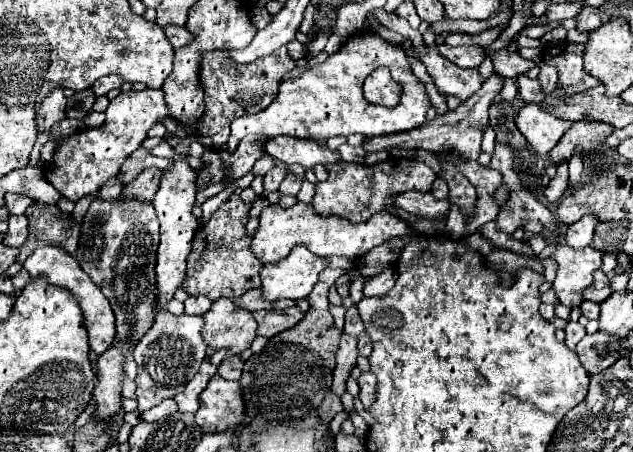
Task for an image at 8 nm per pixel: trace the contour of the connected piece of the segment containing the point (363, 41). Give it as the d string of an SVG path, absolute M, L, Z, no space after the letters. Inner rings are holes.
M365 32L353 36L325 62L303 72L299 78L281 82L279 96L271 106L267 106L263 112L255 116L237 118L235 122L231 122L231 136L235 136L237 140L245 138L247 134L267 134L267 136L287 134L305 140L327 140L331 136L349 136L349 134L363 134L367 138L389 136L423 126L429 108L431 104L425 86L413 76L403 48L389 44L379 34ZM381 66L389 68L391 78L395 78L403 86L401 102L395 108L373 106L363 98L363 82L367 74L371 74Z

